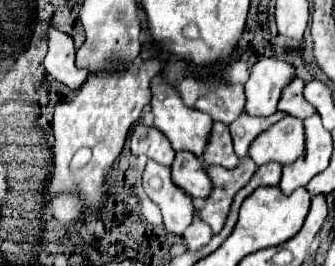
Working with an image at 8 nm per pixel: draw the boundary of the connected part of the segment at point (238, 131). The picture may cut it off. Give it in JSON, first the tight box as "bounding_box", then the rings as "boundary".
{"bounding_box":[229,112,285,158],"boundary":[[[243,112],[235,122],[231,122],[229,130],[231,130],[231,136],[233,136],[233,144],[235,144],[237,156],[239,158],[245,158],[249,154],[251,142],[263,130],[267,130],[271,124],[275,124],[281,118],[285,118],[285,114],[281,114],[281,112],[275,112],[269,118],[257,118],[257,116],[251,116],[251,114],[245,114]]]}

